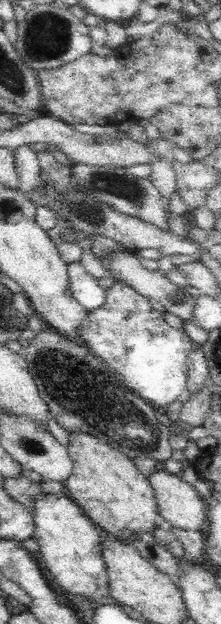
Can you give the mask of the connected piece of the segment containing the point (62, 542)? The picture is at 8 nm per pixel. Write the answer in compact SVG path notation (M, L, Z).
M66 492L62 494L41 493L33 499L33 505L27 507L27 510L33 514L34 531L31 537L35 537L41 545L41 559L49 567L49 573L53 575L53 581L61 585L65 591L73 595L87 597L91 601L109 597L109 578L104 557L102 556L103 531L97 524L93 523L90 517L87 517L80 505L77 505Z

